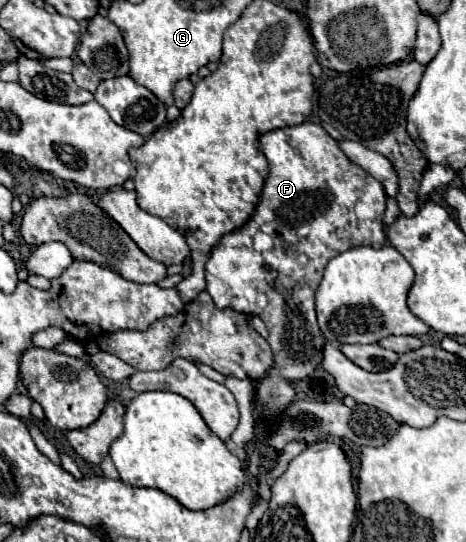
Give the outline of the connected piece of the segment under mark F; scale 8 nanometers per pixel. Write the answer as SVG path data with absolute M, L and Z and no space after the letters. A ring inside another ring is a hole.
M302 122L290 128L278 128L260 136L262 152L268 158L270 174L266 178L260 202L254 216L238 230L226 234L222 242L212 250L210 260L206 262L206 292L214 300L216 308L230 306L238 312L248 312L266 324L270 336L268 344L274 352L276 366L260 380L254 394L254 410L264 418L278 418L280 412L294 400L296 390L290 380L300 380L310 376L320 366L320 348L324 338L316 324L314 294L320 286L324 266L330 258L354 248L370 246L382 248L386 244L386 228L382 224L382 214L386 208L384 186L364 172L360 166L352 164L344 152L338 148L338 142L314 122ZM264 232L272 238L274 246L266 252L254 250L254 236Z

